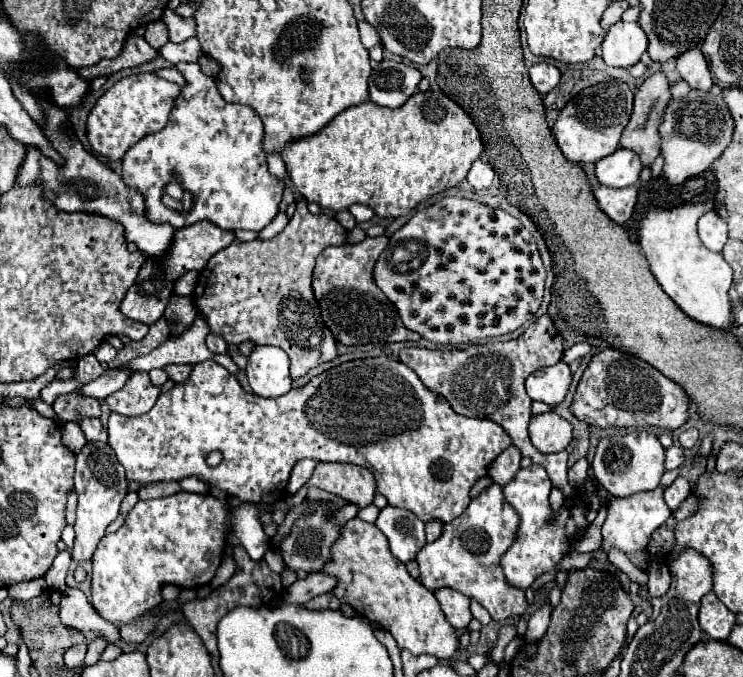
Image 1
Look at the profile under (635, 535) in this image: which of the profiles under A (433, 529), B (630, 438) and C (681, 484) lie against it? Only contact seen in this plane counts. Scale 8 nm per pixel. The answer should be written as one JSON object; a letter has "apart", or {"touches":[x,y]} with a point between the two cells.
{"A":"apart","B":{"touches":[640,491]},"C":{"touches":[664,498]}}

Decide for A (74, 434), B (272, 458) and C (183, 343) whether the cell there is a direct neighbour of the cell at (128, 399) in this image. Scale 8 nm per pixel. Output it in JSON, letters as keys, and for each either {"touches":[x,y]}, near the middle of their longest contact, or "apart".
{"A":"apart","B":{"touches":[138,415]},"C":{"touches":[141,370]}}

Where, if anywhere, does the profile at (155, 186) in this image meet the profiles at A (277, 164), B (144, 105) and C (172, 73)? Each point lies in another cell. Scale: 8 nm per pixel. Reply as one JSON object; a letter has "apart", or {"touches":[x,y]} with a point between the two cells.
{"A":{"touches":[269,171]},"B":{"touches":[155,131]},"C":{"touches":[182,75]}}

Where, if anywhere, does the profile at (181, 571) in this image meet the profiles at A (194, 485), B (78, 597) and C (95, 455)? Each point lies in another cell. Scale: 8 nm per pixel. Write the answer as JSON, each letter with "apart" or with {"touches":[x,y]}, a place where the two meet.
{"A":{"touches":[195,492]},"B":{"touches":[102,616]},"C":{"touches":[96,546]}}

